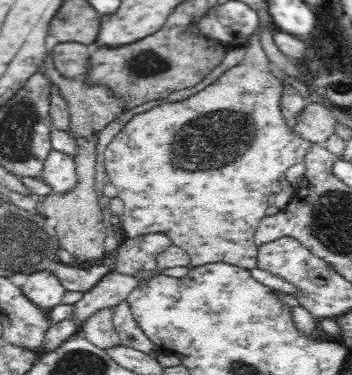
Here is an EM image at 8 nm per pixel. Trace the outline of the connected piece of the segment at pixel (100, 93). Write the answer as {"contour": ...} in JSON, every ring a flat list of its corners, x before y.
{"contour":[[50,53,45,58,43,66,50,70,52,73,51,80,61,91,63,99,67,101,70,114,70,134,75,139,81,141,82,138,89,138,90,136,102,133,102,130,106,129,106,125,114,125,114,119,126,111,122,99,110,93,106,86,102,84,89,84,88,81,85,81,86,78,83,77,63,78,60,72,56,70]]}

